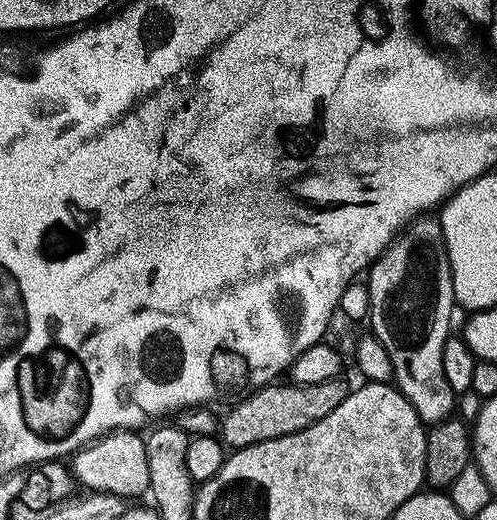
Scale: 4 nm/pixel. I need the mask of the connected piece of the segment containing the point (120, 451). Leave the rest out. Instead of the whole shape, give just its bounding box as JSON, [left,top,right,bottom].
[72,430,150,500]

